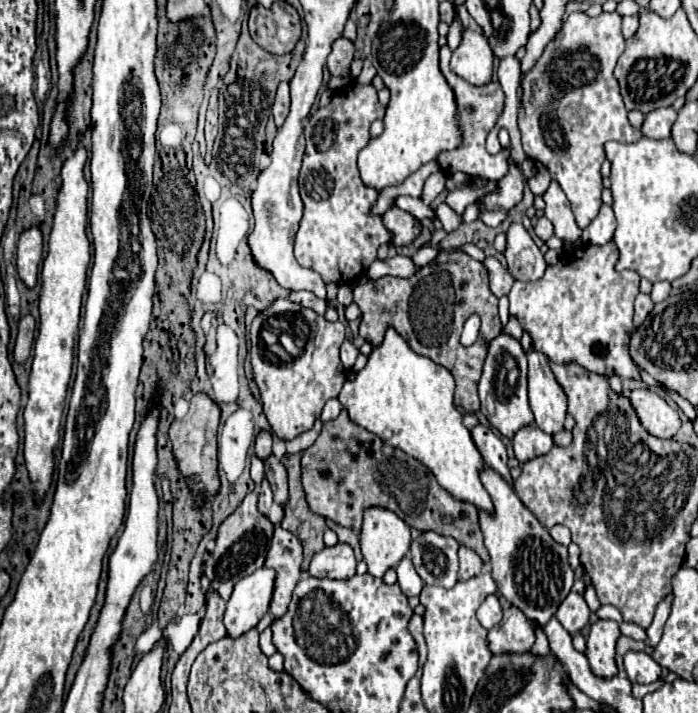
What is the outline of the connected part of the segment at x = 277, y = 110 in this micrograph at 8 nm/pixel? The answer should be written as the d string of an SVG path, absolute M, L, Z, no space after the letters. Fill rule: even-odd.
M284 81L284 83L280 83L278 93L276 93L276 101L272 105L272 115L274 115L274 121L278 127L284 123L288 109L290 109L290 93L288 93L288 83Z

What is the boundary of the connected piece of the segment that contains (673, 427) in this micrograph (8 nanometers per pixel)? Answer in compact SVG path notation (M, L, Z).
M634 389L628 399L642 427L650 435L658 439L670 439L680 429L678 413L658 393L652 393L650 389Z

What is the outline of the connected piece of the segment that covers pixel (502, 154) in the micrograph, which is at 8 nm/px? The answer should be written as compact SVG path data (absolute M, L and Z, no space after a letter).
M448 45L440 47L440 69L448 81L448 85L452 87L454 95L456 95L456 105L458 105L458 125L462 131L462 143L460 147L452 149L452 151L442 151L438 155L438 163L442 167L442 171L446 175L452 175L456 171L466 173L470 179L502 179L508 173L508 151L502 149L496 155L490 155L484 147L488 133L494 129L502 109L504 109L504 93L500 89L500 85L496 81L488 83L486 87L474 87L470 83L466 83L464 79L460 79L458 75L454 75L448 67L452 57L452 51Z

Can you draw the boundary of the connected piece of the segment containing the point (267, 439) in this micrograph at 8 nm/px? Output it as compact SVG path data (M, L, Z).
M260 431L254 441L254 453L260 459L268 459L272 455L272 435L268 431Z

